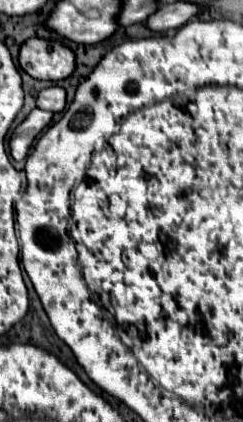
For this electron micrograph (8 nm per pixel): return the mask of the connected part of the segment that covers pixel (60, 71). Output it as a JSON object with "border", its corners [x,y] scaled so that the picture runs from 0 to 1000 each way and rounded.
{"border":[[[119,90],[86,104],[78,156],[144,190],[259,190],[309,166],[309,128],[251,100]]]}

